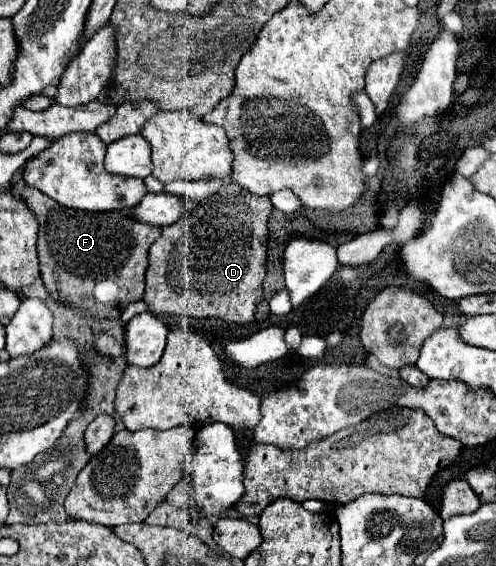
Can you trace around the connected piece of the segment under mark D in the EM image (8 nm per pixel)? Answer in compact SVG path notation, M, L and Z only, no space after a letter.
M225 183L221 187L221 191L217 191L211 197L207 197L203 203L197 205L197 209L189 211L187 215L183 215L181 221L163 227L161 237L149 249L149 267L147 267L147 273L145 273L147 289L145 289L143 301L149 303L151 313L153 315L161 315L161 313L167 313L167 315L189 315L189 317L199 317L199 319L211 317L211 319L223 319L227 323L251 323L255 319L255 307L257 307L257 303L263 297L261 283L263 283L263 277L265 277L265 253L267 253L267 233L269 233L267 231L267 217L269 217L271 211L273 211L273 205L269 201L269 195L265 195L265 197L249 195L249 191L245 191L241 185Z

